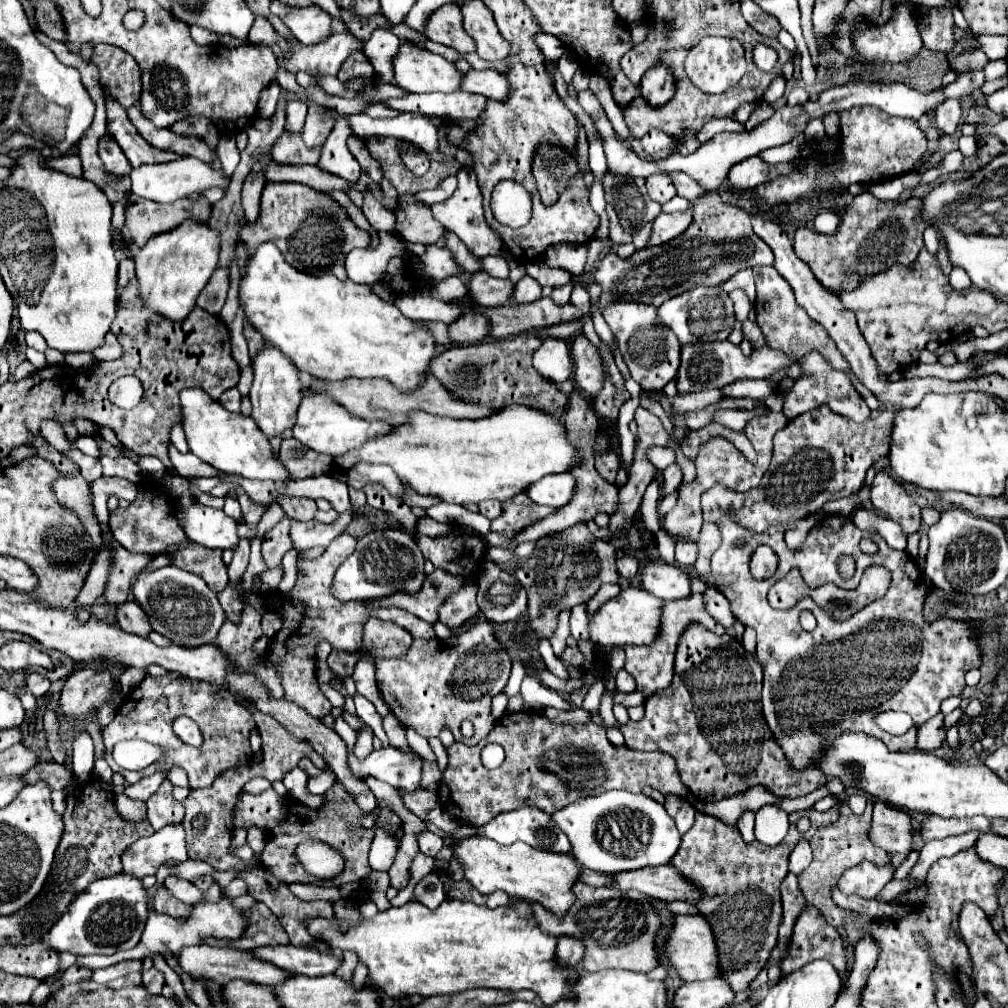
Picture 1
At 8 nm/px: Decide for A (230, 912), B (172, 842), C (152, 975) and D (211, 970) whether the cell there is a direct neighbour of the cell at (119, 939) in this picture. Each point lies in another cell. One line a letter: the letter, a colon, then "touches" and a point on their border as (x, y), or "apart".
A: touches (143, 931)
B: touches (130, 875)
C: apart
D: apart

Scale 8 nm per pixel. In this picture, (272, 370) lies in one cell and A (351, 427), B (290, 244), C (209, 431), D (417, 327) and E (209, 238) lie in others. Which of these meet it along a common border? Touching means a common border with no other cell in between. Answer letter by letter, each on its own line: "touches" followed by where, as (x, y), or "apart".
A: touches (298, 409)
B: apart
C: touches (258, 427)
D: touches (283, 353)
E: apart

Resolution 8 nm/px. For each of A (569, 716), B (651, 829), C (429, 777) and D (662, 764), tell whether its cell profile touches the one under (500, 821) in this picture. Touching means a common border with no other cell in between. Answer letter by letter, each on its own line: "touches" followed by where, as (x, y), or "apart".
A: apart
B: touches (563, 831)
C: apart
D: touches (517, 808)

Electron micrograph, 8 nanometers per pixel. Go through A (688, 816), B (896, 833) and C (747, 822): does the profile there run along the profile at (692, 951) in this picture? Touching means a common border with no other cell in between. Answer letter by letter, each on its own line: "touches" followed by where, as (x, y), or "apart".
A: apart
B: apart
C: apart

